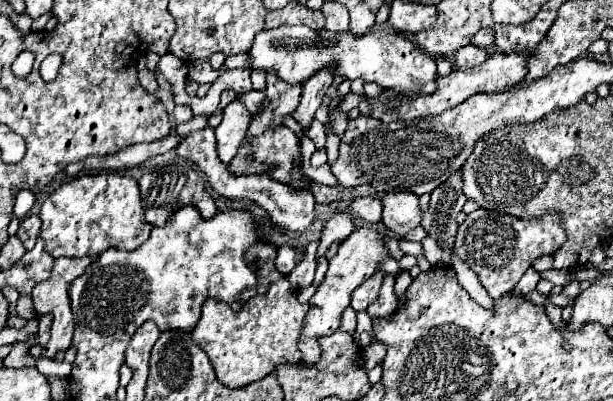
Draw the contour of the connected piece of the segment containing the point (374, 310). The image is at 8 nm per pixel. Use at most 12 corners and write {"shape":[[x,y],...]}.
{"shape":[[395,278],[383,280],[379,298],[367,308],[371,318],[397,310]]}

